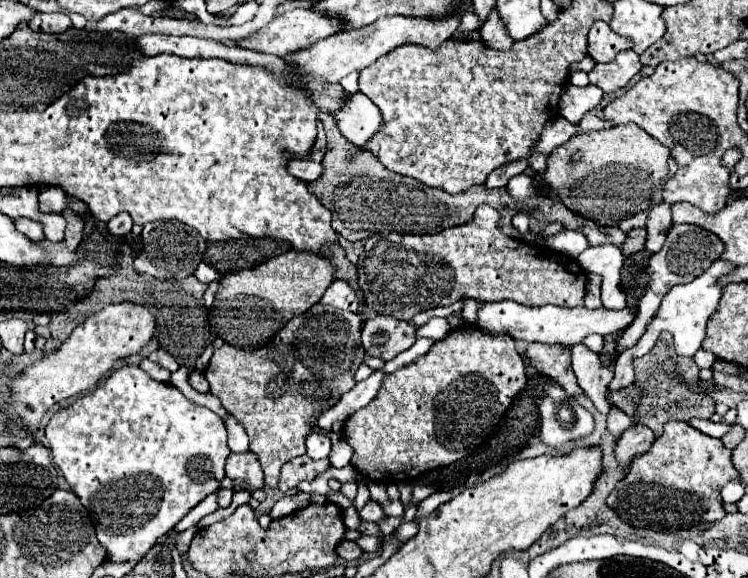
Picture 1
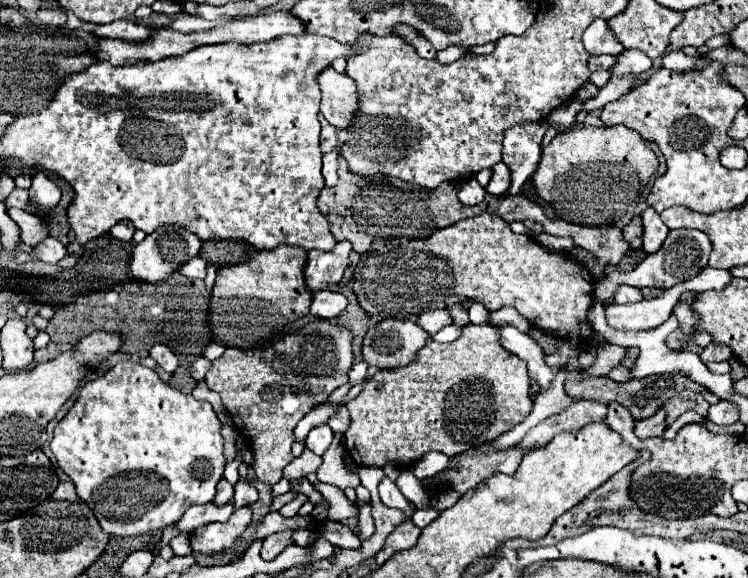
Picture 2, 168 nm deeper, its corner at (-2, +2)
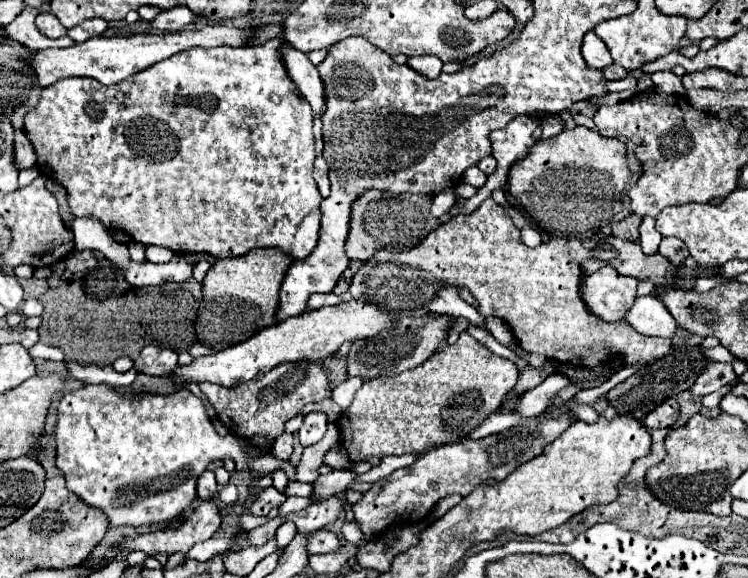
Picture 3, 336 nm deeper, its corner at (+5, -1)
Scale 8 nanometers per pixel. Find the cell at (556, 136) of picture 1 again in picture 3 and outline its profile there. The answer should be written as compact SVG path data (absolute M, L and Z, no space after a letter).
M469 167L469 169L465 171L465 175L463 175L463 181L469 183L469 185L473 185L473 187L481 187L481 185L485 185L487 175L485 175L483 171L479 171L477 167Z

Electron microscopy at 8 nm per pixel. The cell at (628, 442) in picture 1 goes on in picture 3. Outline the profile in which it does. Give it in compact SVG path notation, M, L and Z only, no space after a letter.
M667 399L665 403L661 403L657 409L653 409L643 425L653 431L653 429L661 429L661 427L673 427L675 421L679 419L679 401L677 399Z

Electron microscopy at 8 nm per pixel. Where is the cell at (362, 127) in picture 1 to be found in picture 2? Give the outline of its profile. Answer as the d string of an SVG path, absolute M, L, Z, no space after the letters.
M326 68L318 76L318 82L322 90L320 112L338 130L348 128L348 124L356 118L356 108L360 104L356 84L348 76L338 74L334 68Z

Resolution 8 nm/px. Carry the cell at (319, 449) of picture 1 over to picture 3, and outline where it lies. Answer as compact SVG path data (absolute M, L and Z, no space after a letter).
M321 411L309 413L309 415L305 415L303 427L299 429L299 441L303 447L315 445L317 441L323 439L325 431L327 431L327 415Z

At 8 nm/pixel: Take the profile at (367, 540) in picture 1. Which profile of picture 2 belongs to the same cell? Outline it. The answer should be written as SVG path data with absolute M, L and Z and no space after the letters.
M326 522L326 540L340 548L360 548L360 538L340 522Z

